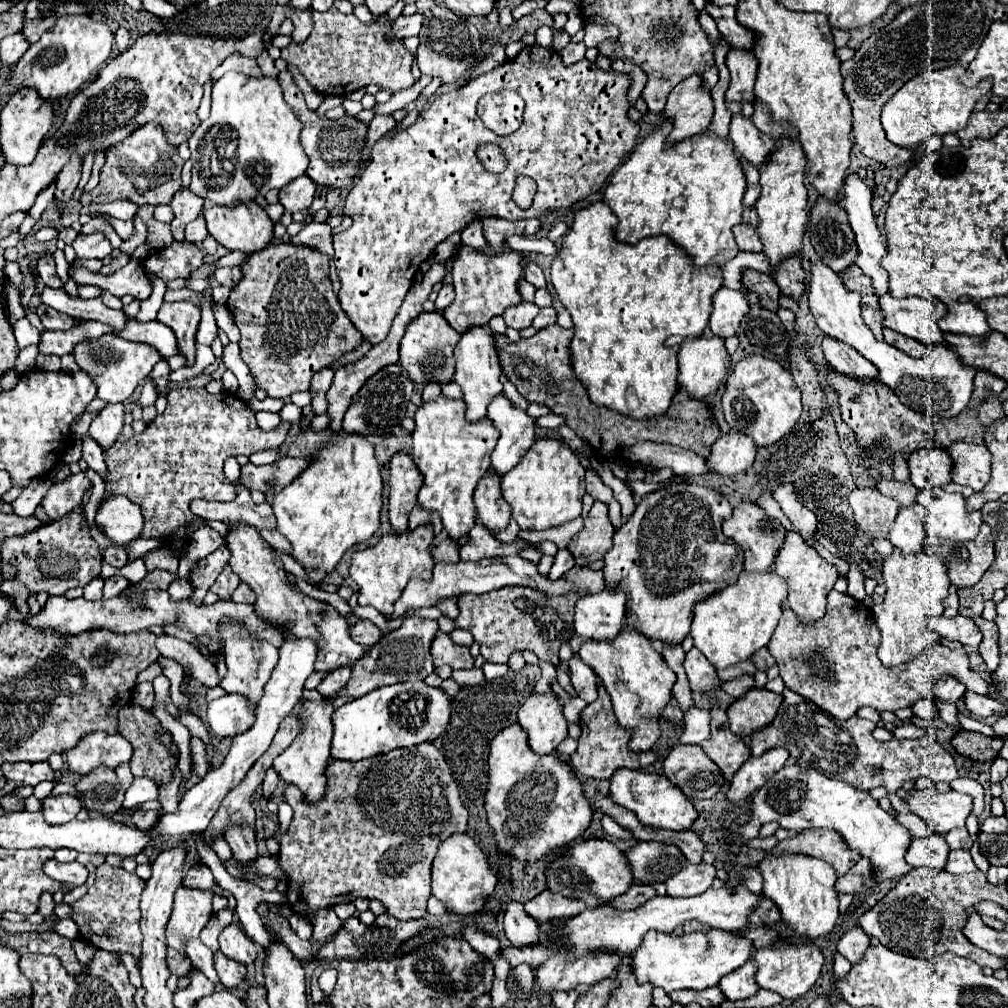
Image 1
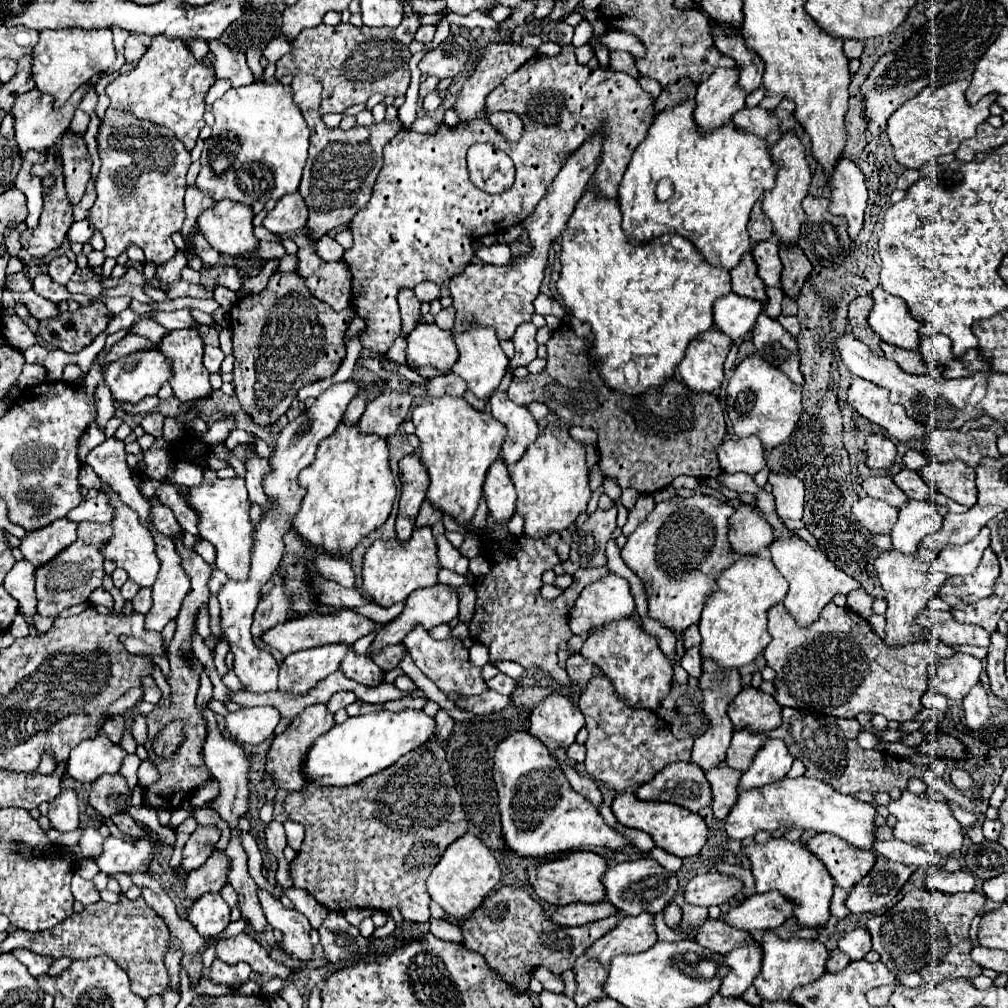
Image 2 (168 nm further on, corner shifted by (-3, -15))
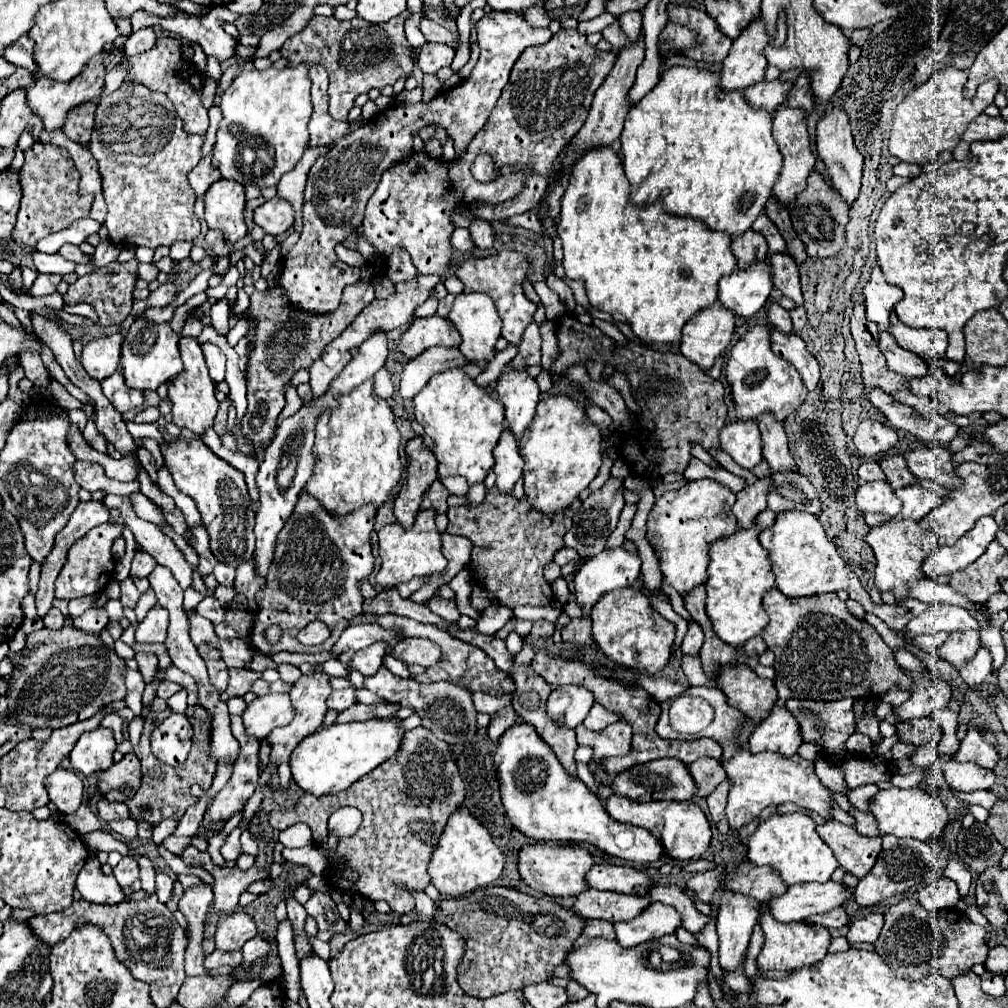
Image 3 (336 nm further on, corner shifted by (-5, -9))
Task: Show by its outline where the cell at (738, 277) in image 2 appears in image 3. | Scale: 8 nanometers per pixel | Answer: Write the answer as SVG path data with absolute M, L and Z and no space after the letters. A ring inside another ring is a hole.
M749 228L747 232L735 236L731 248L733 248L733 254L737 256L737 262L739 262L737 268L749 266L755 260L763 260L769 254L767 242L765 242L763 234L757 232L757 230L753 230L753 228Z

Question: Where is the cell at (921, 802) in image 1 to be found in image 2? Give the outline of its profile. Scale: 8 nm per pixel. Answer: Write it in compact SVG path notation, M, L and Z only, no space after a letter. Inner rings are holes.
M903 790L901 798L891 802L887 808L889 808L889 814L893 814L897 818L897 822L893 826L893 834L897 840L919 846L927 852L937 852L941 856L949 856L949 854L955 854L961 850L961 846L965 842L965 832L963 832L963 826L953 816L949 804L927 800L909 790Z

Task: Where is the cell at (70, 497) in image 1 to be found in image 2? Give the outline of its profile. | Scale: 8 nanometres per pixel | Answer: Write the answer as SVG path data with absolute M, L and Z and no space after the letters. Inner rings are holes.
M99 492L95 498L83 498L81 504L77 508L73 508L65 518L71 522L89 520L89 522L109 524L109 520L113 520L113 512L109 512L109 502Z

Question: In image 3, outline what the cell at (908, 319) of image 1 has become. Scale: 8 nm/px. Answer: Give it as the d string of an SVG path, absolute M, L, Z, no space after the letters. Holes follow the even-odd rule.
M873 266L871 276L867 280L867 284L863 286L863 298L865 298L865 306L867 306L867 320L877 322L881 328L889 328L889 312L895 306L895 302L899 302L899 296L903 296L903 290L899 290L897 286L891 286L881 268Z

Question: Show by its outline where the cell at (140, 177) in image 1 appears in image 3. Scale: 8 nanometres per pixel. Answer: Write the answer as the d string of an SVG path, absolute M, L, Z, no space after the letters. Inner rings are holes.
M123 82L113 94L99 100L89 150L97 160L99 172L103 176L103 196L109 208L105 226L109 230L109 238L115 244L157 248L171 246L177 240L193 242L199 236L201 222L193 212L197 196L189 186L187 174L201 160L203 142L205 136L187 134L183 130L183 120L177 116L171 100L161 92L149 90L145 84Z

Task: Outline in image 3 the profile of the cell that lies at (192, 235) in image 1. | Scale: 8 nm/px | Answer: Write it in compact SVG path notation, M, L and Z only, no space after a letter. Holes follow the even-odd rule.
M209 230L209 232L207 232L207 242L209 242L209 246L211 246L211 250L213 250L215 256L221 258L221 256L229 256L229 254L231 254L229 244L225 242L223 234L219 234L217 230Z

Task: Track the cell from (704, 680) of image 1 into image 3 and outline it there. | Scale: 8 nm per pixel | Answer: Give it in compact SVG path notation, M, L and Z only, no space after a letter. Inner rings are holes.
M691 622L689 628L687 628L687 634L683 638L681 650L683 650L683 654L697 656L699 650L701 650L701 646L703 646L703 630L701 630L701 626L697 622Z

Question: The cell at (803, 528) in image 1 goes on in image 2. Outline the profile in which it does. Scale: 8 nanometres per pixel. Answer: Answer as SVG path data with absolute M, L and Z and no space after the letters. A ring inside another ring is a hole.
M769 474L769 484L773 486L773 496L777 504L777 514L787 520L801 520L803 518L803 484L795 476L785 474Z

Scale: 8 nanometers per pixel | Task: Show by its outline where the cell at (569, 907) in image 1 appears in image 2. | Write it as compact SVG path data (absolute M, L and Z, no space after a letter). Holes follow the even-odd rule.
M597 902L597 904L569 904L563 908L557 908L549 920L561 926L581 926L581 924L589 924L601 918L607 918L609 914L617 912L613 908L613 904L609 902Z

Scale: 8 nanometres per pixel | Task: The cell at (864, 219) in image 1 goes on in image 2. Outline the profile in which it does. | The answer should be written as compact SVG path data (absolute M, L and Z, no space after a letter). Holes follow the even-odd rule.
M841 158L833 176L831 176L831 206L829 210L837 216L847 218L851 242L857 240L863 226L863 210L867 206L867 188L865 178L857 164L847 158Z

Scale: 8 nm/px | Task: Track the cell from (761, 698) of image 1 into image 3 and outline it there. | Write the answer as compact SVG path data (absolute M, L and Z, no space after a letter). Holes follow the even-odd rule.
M747 664L721 666L717 688L727 696L727 702L741 710L747 718L761 722L777 702L773 680L759 678Z

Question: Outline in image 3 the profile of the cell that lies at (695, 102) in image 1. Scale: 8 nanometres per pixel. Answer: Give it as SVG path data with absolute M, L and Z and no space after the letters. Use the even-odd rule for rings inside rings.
M781 12L779 14L779 20L777 20L777 34L771 36L767 30L765 30L765 22L757 16L749 26L747 30L743 30L743 34L739 38L733 40L733 46L729 50L729 56L723 60L723 72L721 72L721 88L723 90L745 90L747 86L753 86L755 82L761 82L765 78L765 68L767 68L767 58L761 54L763 48L767 44L773 44L773 46L781 46L787 38L787 20L785 20L785 14Z

